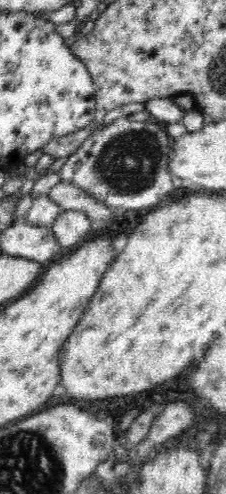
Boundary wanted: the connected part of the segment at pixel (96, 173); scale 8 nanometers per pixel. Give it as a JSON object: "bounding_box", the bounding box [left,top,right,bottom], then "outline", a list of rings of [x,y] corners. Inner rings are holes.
{"bounding_box":[58,117,172,210],"outline":[[[119,117],[105,127],[95,128],[58,170],[64,183],[85,191],[97,202],[114,209],[142,210],[156,208],[172,190],[169,172],[170,140],[165,126],[153,119],[129,120]]]}

